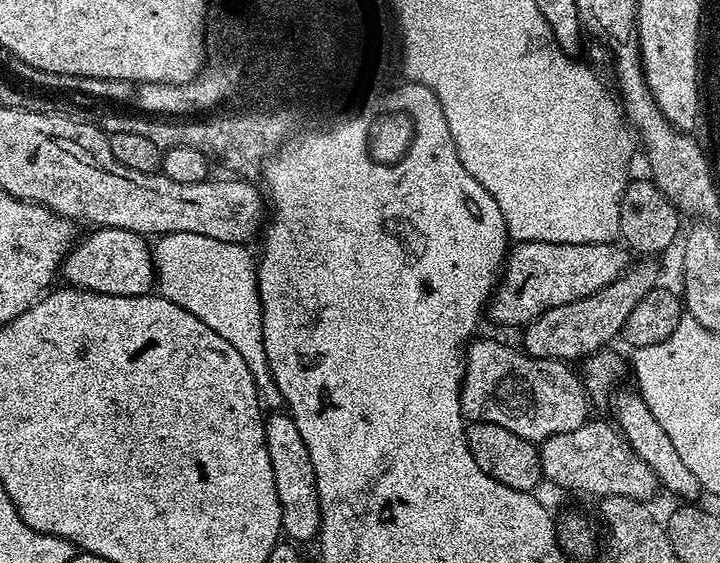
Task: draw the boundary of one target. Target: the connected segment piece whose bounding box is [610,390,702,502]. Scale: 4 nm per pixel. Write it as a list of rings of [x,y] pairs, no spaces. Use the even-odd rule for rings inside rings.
[[[639,391],[620,392],[611,397],[612,412],[616,415],[614,419],[615,427],[621,436],[628,441],[628,444],[638,454],[638,458],[642,458],[642,462],[646,462],[646,466],[650,466],[652,473],[656,475],[657,485],[661,489],[664,488],[672,496],[677,496],[680,502],[696,502],[699,496],[702,496],[702,489],[698,478],[694,478],[694,474],[690,474],[690,470],[686,470],[686,462],[682,462],[682,458],[678,458],[678,450],[674,450],[674,442],[670,442],[670,434],[666,434],[666,430],[662,430],[662,426],[658,426],[658,418],[654,418],[654,414],[650,414],[650,406],[646,406],[646,402],[640,397]]]

